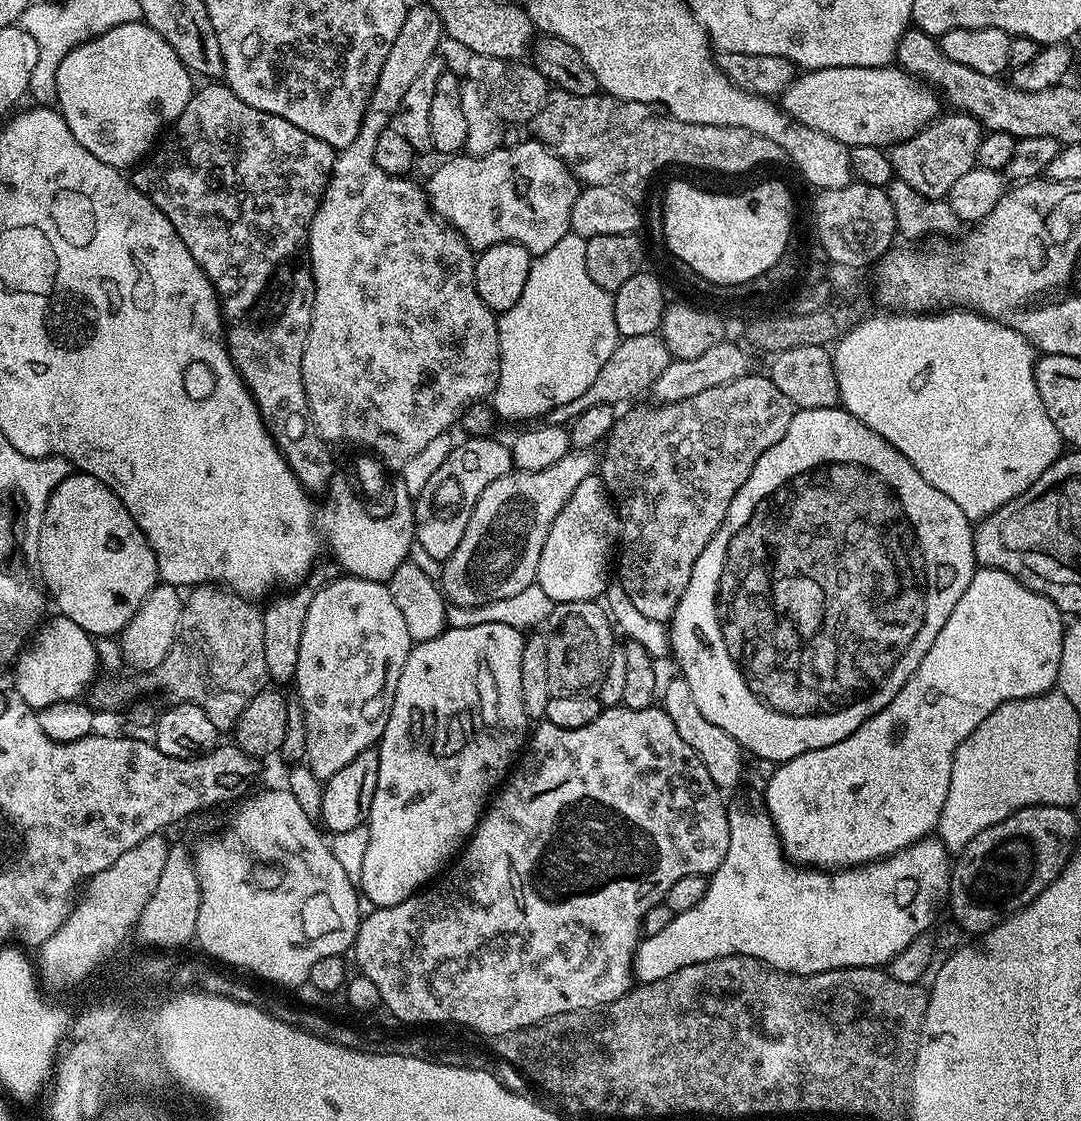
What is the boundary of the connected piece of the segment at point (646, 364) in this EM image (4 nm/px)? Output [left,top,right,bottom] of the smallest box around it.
[544,333,671,427]

